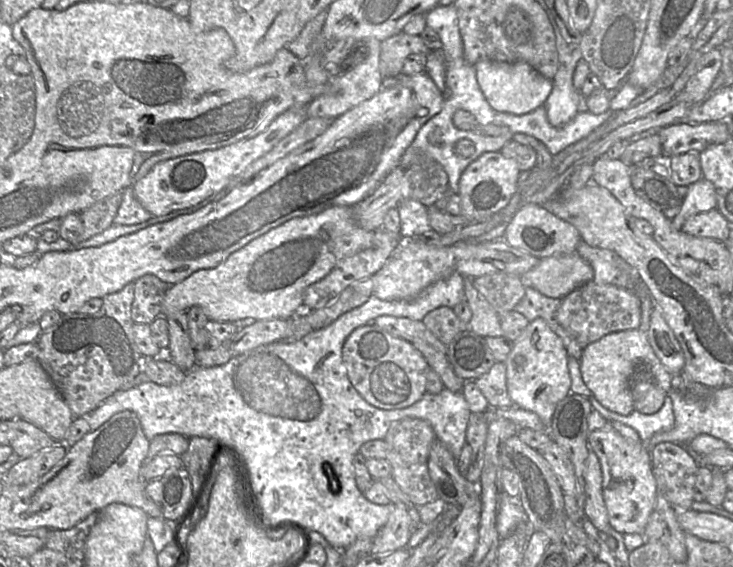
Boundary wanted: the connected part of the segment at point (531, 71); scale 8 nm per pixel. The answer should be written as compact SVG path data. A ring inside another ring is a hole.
M492 60L478 61L475 65L479 87L490 106L504 113L527 114L545 104L553 84L527 62L507 63Z

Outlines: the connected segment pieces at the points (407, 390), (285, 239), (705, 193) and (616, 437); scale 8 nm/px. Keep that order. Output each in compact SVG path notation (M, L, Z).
M367 324L351 332L342 347L342 360L355 390L376 408L407 408L427 392L426 382L430 367L422 353L410 342L394 337L376 325Z
M331 206L303 217L292 218L270 229L230 254L215 268L194 272L180 283L171 285L162 302L164 317L200 306L208 320L216 322L247 322L287 319L303 311L304 292L308 286L324 278L342 259L373 246L374 231L360 227L353 206Z
M702 177L688 186L681 210L672 220L672 227L681 230L691 216L713 209L717 209L715 187L712 182Z
M608 422L602 429L589 433L588 443L601 465L603 498L610 525L621 534L643 534L657 497L651 448L641 440L621 436Z

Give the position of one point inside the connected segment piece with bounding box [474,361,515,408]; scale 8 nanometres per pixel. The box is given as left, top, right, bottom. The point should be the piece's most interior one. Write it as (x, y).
(493, 384)

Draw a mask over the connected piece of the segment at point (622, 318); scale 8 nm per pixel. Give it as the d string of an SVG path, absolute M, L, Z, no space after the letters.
M590 281L562 298L556 319L584 349L609 333L638 329L641 323L641 302L634 293L624 288Z

